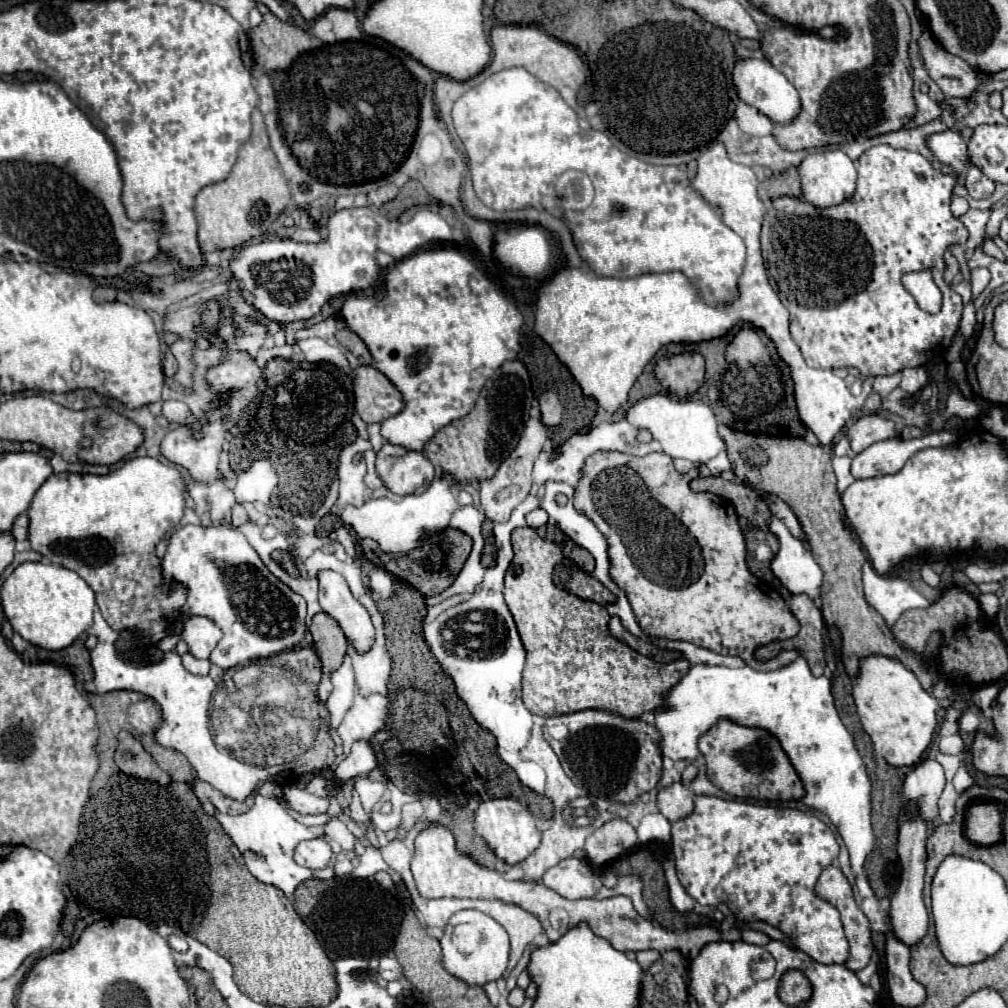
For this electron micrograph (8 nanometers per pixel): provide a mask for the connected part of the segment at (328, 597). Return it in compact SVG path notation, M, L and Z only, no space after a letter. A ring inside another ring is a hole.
M318 571L320 607L338 621L348 641L358 651L368 651L374 643L374 627L368 611L352 597L346 579L336 571Z

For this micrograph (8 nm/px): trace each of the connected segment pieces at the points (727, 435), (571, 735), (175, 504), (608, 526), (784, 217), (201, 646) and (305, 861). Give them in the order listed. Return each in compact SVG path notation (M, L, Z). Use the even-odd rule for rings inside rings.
M720 425L718 431L722 439L726 439L728 459L732 463L732 471L736 473L736 477L744 479L750 467L758 467L762 471L762 483L758 485L758 491L780 497L796 513L810 543L810 551L818 561L820 569L824 571L822 613L826 623L836 625L842 633L842 661L846 673L850 677L856 677L860 671L858 667L860 659L870 655L886 655L898 659L904 667L914 671L920 685L930 693L932 675L926 671L924 663L896 643L882 617L864 599L862 565L866 557L862 553L862 547L852 539L850 531L844 525L842 503L836 491L836 477L830 465L832 447L830 445L814 447L800 437L758 437L750 433L738 433L726 425Z
M586 709L576 711L560 717L550 717L556 723L550 725L546 721L546 741L558 755L566 775L578 785L580 789L586 789L590 795L600 799L610 799L618 803L632 803L640 793L640 789L654 789L662 775L662 751L660 751L660 733L654 725L648 725L640 719L626 719L618 713L600 711L600 709Z
M134 457L110 475L58 473L46 479L30 503L28 539L34 551L56 565L76 571L94 589L102 617L106 617L112 629L136 631L140 643L148 649L168 635L170 623L180 617L182 605L186 603L188 589L184 585L170 583L170 589L164 589L162 561L156 557L156 543L182 519L186 497L188 485L184 475L176 467L164 465L152 457Z
M600 451L600 453L594 453L586 465L584 465L584 477L580 479L578 487L576 487L576 493L574 493L574 507L576 511L584 513L596 527L598 531L604 535L606 543L608 543L608 557L610 557L610 577L612 581L626 591L628 595L628 601L634 609L634 615L638 615L636 619L640 621L644 615L648 615L652 619L652 625L646 629L646 633L650 637L664 637L664 639L676 639L676 641L690 641L690 643L696 643L700 647L706 647L714 653L722 653L722 655L736 655L740 657L742 661L746 661L752 669L758 669L758 671L770 671L770 669L780 669L784 665L790 665L796 657L798 657L798 651L782 651L778 653L774 659L770 659L768 663L760 663L754 659L754 651L756 647L760 645L766 645L770 641L784 641L784 639L790 639L798 633L800 625L798 625L798 619L790 613L788 605L784 603L784 599L774 591L774 589L764 589L764 583L754 577L750 571L748 571L748 565L746 565L746 543L744 543L744 535L740 531L740 525L738 525L738 515L734 511L734 505L730 505L730 501L718 497L718 495L712 495L712 493L694 493L690 489L690 481L698 475L696 469L688 471L688 473L678 473L674 469L674 461L672 457L668 457L666 453L650 453L646 457L636 457L636 455L628 455L628 453L618 453L618 451Z
M876 145L876 147L870 147L860 159L858 159L858 169L860 169L860 177L858 177L858 187L856 187L856 193L852 199L840 203L840 205L834 205L834 207L828 207L828 209L818 209L802 199L794 199L794 197L780 197L780 199L774 199L772 201L772 207L766 211L766 219L762 223L762 255L764 255L764 261L766 261L766 269L768 269L768 279L774 287L774 291L778 293L780 301L786 305L788 313L790 313L790 335L794 339L794 343L800 347L806 363L814 369L836 369L836 367L856 367L864 377L868 375L892 375L896 371L902 371L906 367L920 367L920 365L926 365L932 358L948 351L950 343L952 343L952 337L954 333L958 331L958 325L960 325L960 319L962 319L962 297L952 291L952 287L942 279L944 275L944 269L946 269L946 263L944 263L944 251L954 245L954 243L966 243L968 239L968 231L966 227L962 225L960 219L956 219L950 211L950 197L952 197L952 189L956 185L956 177L952 175L944 175L944 173L938 173L932 163L922 157L920 153L914 153L914 151L906 151L906 149L894 149L890 145ZM924 269L930 269L932 271L932 277L934 277L934 283L938 283L938 289L942 291L942 309L940 313L936 315L930 315L926 311L922 311L914 297L904 289L900 277L904 273L910 273L910 271L924 271Z
M192 615L184 623L182 639L188 643L188 649L190 649L190 653L194 657L208 659L210 653L212 653L212 649L222 639L222 631L208 617Z
M322 837L300 841L298 847L296 847L296 855L294 855L294 859L300 865L308 867L308 869L322 869L322 867L326 867L330 857L332 857L332 849Z

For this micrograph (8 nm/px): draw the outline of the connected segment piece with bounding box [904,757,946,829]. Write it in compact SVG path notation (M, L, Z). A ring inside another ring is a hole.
M932 757L924 759L904 781L904 797L918 797L926 809L930 809L930 829L938 817L938 797L944 789L944 769Z

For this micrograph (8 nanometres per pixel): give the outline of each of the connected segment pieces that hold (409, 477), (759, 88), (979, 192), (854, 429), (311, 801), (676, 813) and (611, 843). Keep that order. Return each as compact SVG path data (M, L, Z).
M384 443L384 447L378 451L376 473L396 495L422 493L434 479L434 467L422 453L408 451L392 443Z
M742 59L742 61L736 63L732 77L734 77L734 83L736 83L740 99L744 103L748 103L750 107L758 109L760 113L764 113L766 117L770 117L774 123L788 125L798 117L798 113L800 113L800 97L798 97L796 87L778 69L774 69L766 61Z
M968 167L964 185L968 195L974 199L988 199L994 193L994 183L978 167Z
M866 415L848 429L848 441L854 453L864 451L872 443L894 437L894 423L884 415Z
M296 785L284 787L284 797L288 805L300 815L320 815L328 811L328 799L310 795L308 791L300 791Z
M682 783L664 787L658 791L658 809L670 823L684 819L694 809L694 793Z
M612 819L586 839L586 857L594 865L616 859L638 843L636 829L624 819Z

